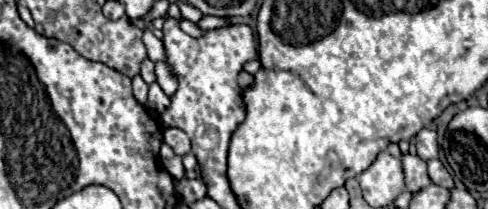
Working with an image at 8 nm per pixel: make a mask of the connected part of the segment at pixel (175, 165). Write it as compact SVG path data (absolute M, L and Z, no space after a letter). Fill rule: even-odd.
M162 143L160 148L160 161L164 169L175 179L180 180L185 177L185 168L182 157L175 152L166 143Z

